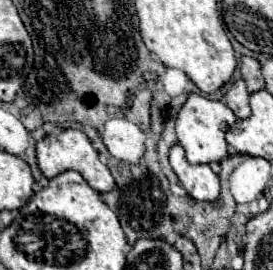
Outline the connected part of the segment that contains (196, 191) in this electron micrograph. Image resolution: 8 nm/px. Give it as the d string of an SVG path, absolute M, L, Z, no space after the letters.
M177 143L169 151L169 161L181 185L195 201L213 203L219 197L219 177L209 165L189 165L183 147Z

